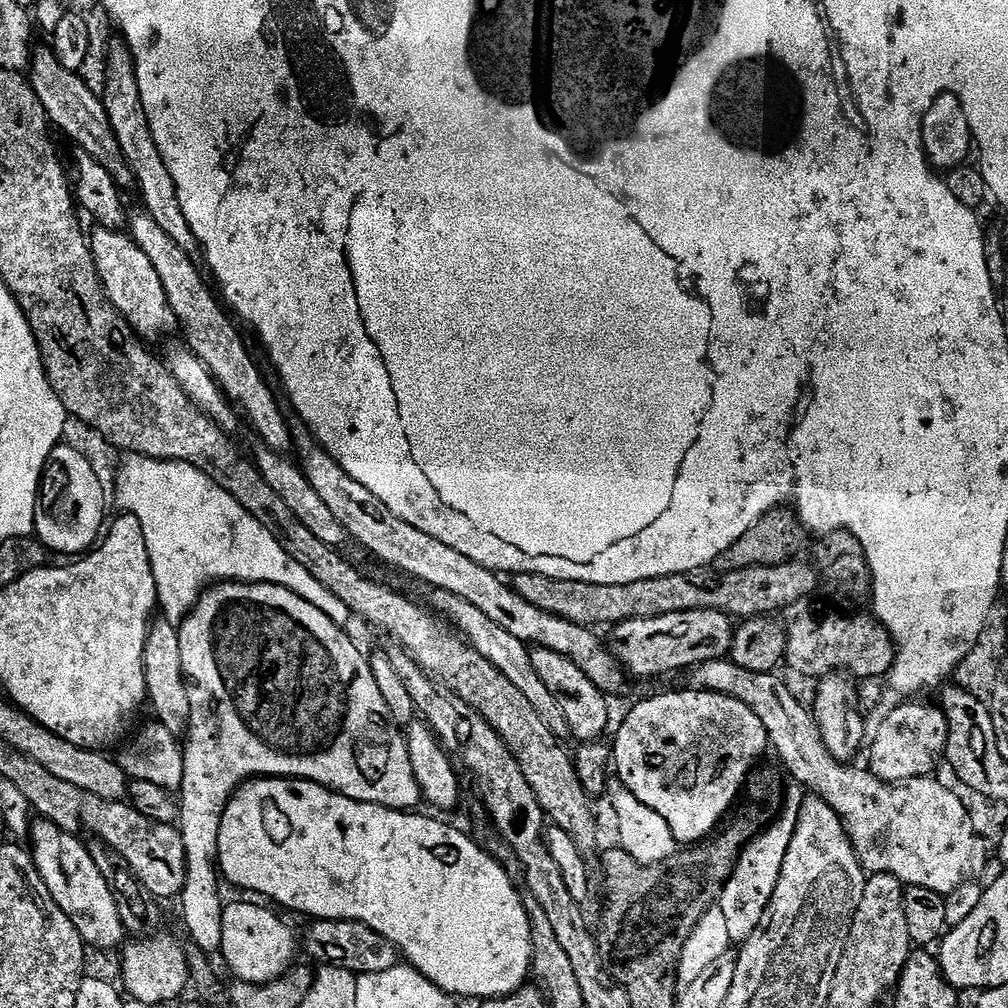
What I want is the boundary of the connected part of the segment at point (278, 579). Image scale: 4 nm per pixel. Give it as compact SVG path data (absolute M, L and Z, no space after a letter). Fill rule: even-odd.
M137 452L125 455L123 458L125 460L120 464L120 473L116 476L116 504L120 507L119 511L121 513L136 516L138 522L142 522L142 534L146 534L146 550L150 554L150 570L154 570L156 598L159 607L162 609L163 619L179 626L184 623L192 607L200 601L200 596L203 594L205 588L226 580L243 580L249 584L281 584L281 586L288 588L294 594L306 598L306 602L318 606L318 610L322 610L322 614L326 614L334 623L341 626L347 625L346 622L350 620L350 613L346 606L346 602L342 602L336 598L329 588L324 588L322 582L318 582L314 578L314 574L310 574L310 570L306 570L306 566L302 566L299 562L293 560L292 557L288 555L286 549L284 549L283 544L280 543L280 537L275 536L268 528L264 528L262 522L258 522L254 519L229 492L222 490L222 486L215 484L202 470L198 470L194 466L190 466L181 460L159 460L158 458L143 456Z

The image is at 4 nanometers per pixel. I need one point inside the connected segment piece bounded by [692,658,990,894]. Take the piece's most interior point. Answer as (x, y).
(916, 831)

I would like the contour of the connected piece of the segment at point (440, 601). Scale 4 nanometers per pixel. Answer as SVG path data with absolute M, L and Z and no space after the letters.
M441 588L431 589L430 595L432 595L433 604L431 607L437 613L442 612L448 615L453 620L451 623L459 629L465 641L476 648L478 654L482 654L482 658L486 658L486 662L490 662L495 668L502 670L502 674L506 674L506 678L510 678L510 682L514 682L514 687L530 701L530 706L534 706L534 710L538 710L542 722L546 722L546 726L550 726L552 733L561 738L567 737L569 731L566 714L562 714L562 706L558 706L558 702L554 702L554 694L550 694L550 690L546 690L542 678L538 678L538 670L534 670L529 645L514 638L514 634L509 634L507 630L502 630L502 626L497 626L492 619L486 618L486 614L482 614L482 610L478 610L478 606L466 602L466 598L462 598L458 594L450 594L450 590Z

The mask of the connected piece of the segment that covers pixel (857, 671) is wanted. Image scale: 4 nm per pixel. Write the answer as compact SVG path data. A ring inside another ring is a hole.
M811 599L800 600L786 609L788 664L792 663L798 671L815 678L831 676L841 670L850 670L851 675L861 681L871 676L887 677L896 663L898 649L888 629L875 615L843 616L840 612L827 612L822 605L812 603Z

